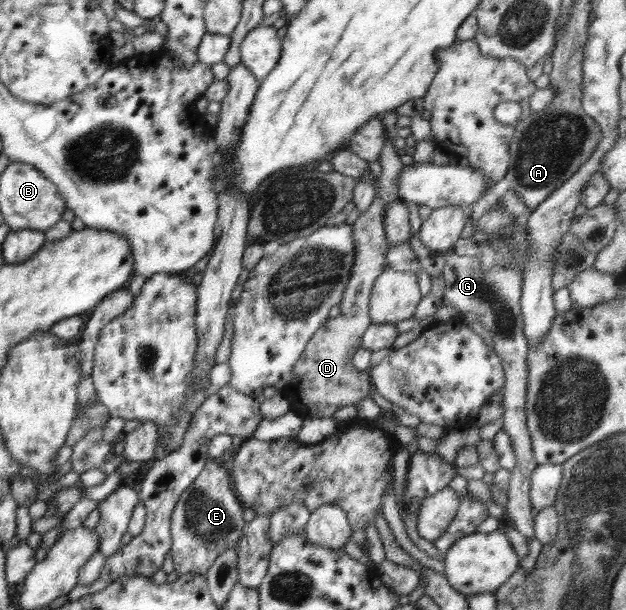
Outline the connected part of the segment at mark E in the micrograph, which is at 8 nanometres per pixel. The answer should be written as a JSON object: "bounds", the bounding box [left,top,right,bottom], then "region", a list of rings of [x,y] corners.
{"bounds":[170,460,245,575],"region":[[[210,460],[203,471],[193,480],[191,486],[181,494],[171,514],[170,553],[177,575],[185,573],[207,574],[215,559],[227,549],[237,549],[239,535],[243,533],[245,507],[234,493],[230,468]]]}

